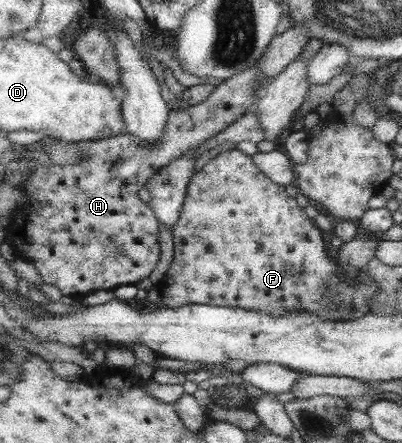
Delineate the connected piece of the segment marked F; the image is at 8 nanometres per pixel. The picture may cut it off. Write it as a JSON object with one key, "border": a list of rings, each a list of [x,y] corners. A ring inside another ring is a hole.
{"border":[[[240,149],[221,153],[213,159],[200,172],[193,177],[189,187],[187,200],[181,218],[175,225],[174,245],[175,255],[171,268],[166,276],[157,285],[163,296],[163,306],[167,308],[180,308],[191,304],[201,304],[221,307],[234,307],[250,311],[265,311],[270,315],[282,316],[290,315],[295,311],[308,311],[316,315],[322,315],[333,321],[357,319],[366,310],[367,300],[376,297],[379,287],[367,270],[356,271],[354,267],[343,266],[339,261],[334,261],[334,257],[328,253],[328,243],[324,239],[324,230],[316,227],[316,222],[308,217],[304,208],[298,205],[298,199],[290,197],[286,187],[278,185],[267,173],[264,173],[250,155],[246,155]]]}

